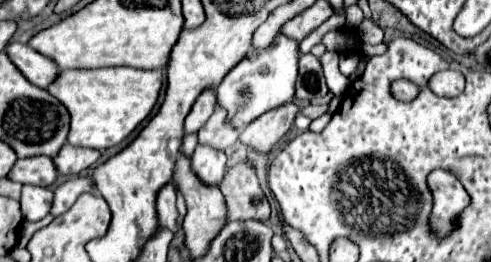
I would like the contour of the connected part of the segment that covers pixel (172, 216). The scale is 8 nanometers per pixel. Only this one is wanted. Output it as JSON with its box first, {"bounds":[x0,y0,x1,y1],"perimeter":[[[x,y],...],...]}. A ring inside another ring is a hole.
{"bounds":[158,183,178,233],"perimeter":[[[166,183],[158,193],[158,219],[162,227],[168,227],[172,233],[178,231],[178,209],[176,209],[176,191],[172,183]]]}

